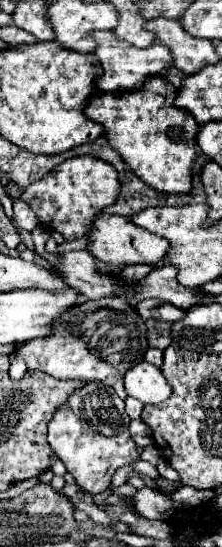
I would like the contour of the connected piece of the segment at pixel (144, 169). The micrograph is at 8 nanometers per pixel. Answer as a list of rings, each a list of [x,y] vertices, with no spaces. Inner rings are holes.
[[[151,77],[143,89],[127,93],[95,93],[85,115],[105,127],[109,143],[123,161],[151,187],[163,193],[189,193],[197,159],[199,125],[189,111],[175,107],[177,89],[163,77]]]

